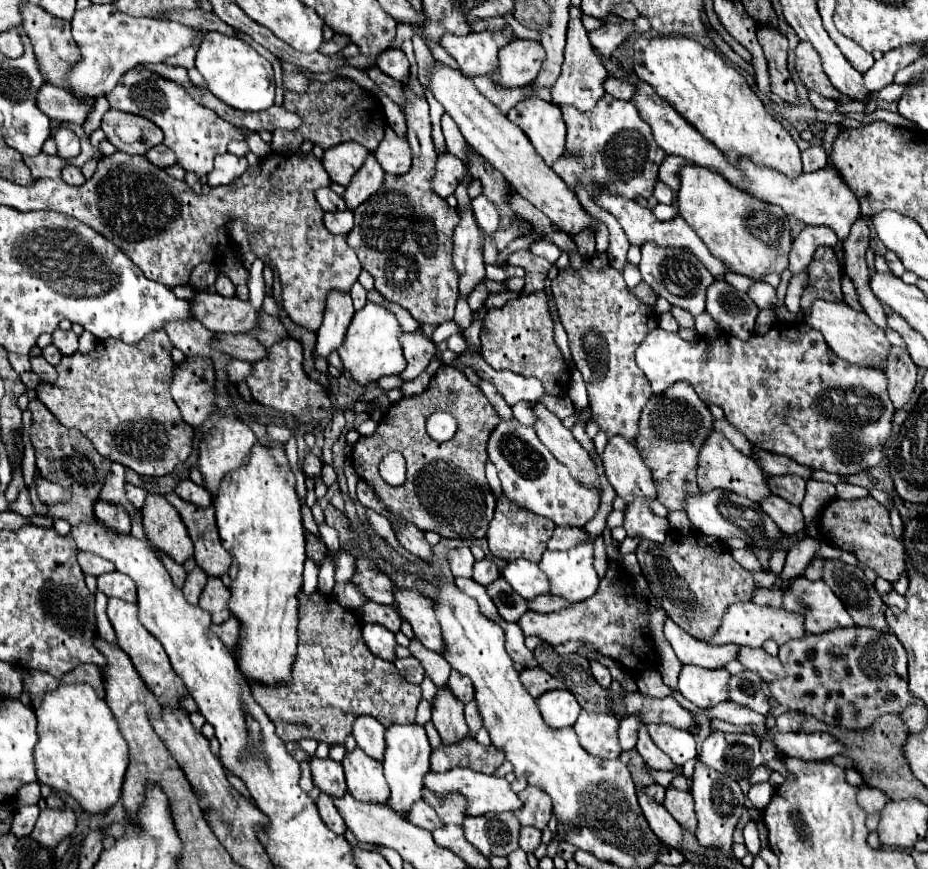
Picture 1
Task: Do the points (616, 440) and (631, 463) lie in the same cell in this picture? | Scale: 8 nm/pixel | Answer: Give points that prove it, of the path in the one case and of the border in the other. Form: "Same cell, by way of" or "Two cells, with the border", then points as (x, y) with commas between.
Same cell, by way of (628, 458)

